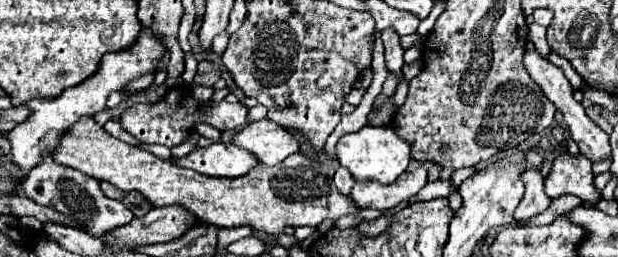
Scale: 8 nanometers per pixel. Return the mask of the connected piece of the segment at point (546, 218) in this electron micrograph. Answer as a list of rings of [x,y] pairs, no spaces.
[[[567,193],[567,195],[561,195],[561,197],[557,197],[557,199],[551,201],[551,205],[549,205],[549,209],[547,209],[545,213],[541,213],[541,215],[532,217],[527,221],[517,222],[516,225],[520,227],[547,225],[547,223],[563,217],[565,213],[573,211],[573,209],[579,207],[581,203],[583,203],[583,201],[581,201],[579,197],[575,197],[575,195],[569,195],[569,193]]]

